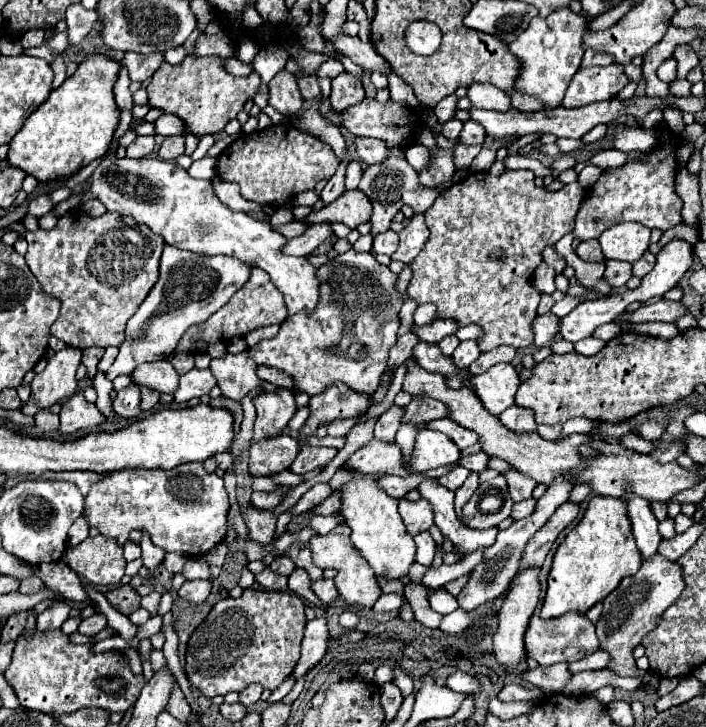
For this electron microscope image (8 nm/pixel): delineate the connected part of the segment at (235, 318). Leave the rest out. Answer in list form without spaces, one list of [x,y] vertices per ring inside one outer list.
[[[254,267],[250,273],[250,279],[244,283],[244,287],[238,293],[234,293],[234,297],[222,309],[218,309],[210,319],[206,319],[206,323],[194,325],[194,327],[190,327],[190,331],[186,331],[186,335],[182,335],[176,351],[192,353],[198,341],[202,341],[206,345],[228,343],[232,337],[246,337],[250,331],[254,331],[258,327],[282,323],[284,319],[286,319],[286,305],[284,305],[282,293],[272,285],[266,271]]]

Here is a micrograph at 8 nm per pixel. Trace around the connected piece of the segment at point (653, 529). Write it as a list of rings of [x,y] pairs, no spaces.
[[[624,495],[624,499],[628,501],[628,517],[632,521],[636,545],[642,551],[642,557],[648,559],[658,551],[658,545],[662,541],[662,537],[658,535],[658,519],[654,517],[646,499],[636,495]]]

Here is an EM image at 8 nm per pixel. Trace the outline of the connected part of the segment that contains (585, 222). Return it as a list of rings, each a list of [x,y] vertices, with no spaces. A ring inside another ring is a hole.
[[[664,127],[658,135],[658,147],[652,147],[650,151],[630,151],[628,161],[622,167],[614,171],[604,171],[600,179],[592,187],[588,187],[586,197],[580,203],[574,237],[578,241],[598,239],[608,227],[624,221],[636,221],[650,229],[662,231],[676,227],[682,221],[680,211],[684,205],[674,189],[674,179],[678,171],[678,147],[678,137],[668,127]]]

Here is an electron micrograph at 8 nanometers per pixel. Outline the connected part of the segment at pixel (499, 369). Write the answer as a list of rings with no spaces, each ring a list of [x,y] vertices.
[[[498,363],[490,367],[486,373],[476,375],[472,383],[484,407],[494,415],[502,413],[514,403],[514,395],[520,387],[518,373],[510,363]]]

